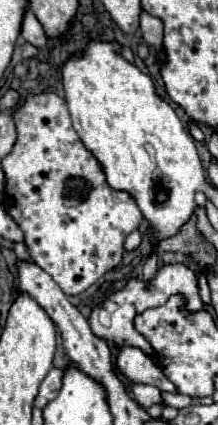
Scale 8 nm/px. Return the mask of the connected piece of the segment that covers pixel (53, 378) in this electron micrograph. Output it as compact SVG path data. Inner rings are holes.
M53 367L53 369L47 373L47 377L43 379L43 383L41 383L41 387L39 387L39 395L35 397L35 403L33 403L33 405L39 407L39 409L43 409L43 405L47 405L47 401L51 401L51 397L55 397L55 393L59 393L61 381L63 381L61 369Z

